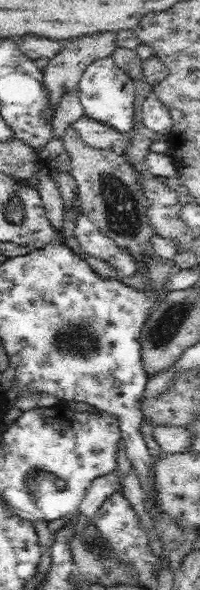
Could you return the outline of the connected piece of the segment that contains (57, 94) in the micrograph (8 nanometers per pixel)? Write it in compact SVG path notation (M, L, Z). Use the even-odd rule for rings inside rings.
M99 33L99 35L91 35L91 37L81 37L81 39L73 39L69 45L65 45L65 49L61 49L61 53L53 55L48 60L48 65L44 69L44 85L49 94L48 108L46 109L49 116L54 117L54 111L57 109L59 99L65 93L76 92L80 79L85 76L86 67L93 63L96 59L111 56L111 53L117 48L117 35L115 33Z

